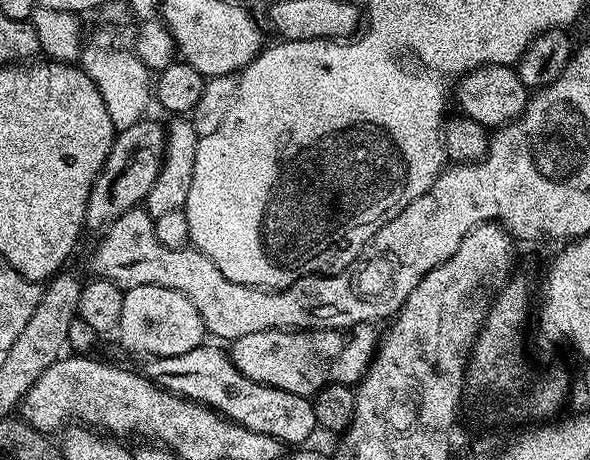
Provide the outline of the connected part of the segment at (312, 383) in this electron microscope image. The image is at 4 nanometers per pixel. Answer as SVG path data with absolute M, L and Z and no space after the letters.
M370 323L360 327L352 327L346 333L341 331L278 331L269 329L261 333L249 333L245 337L230 340L229 354L233 365L249 381L257 381L261 385L269 385L273 389L283 389L285 393L297 393L308 397L315 396L323 387L331 383L358 384L367 368L375 358L377 331Z

